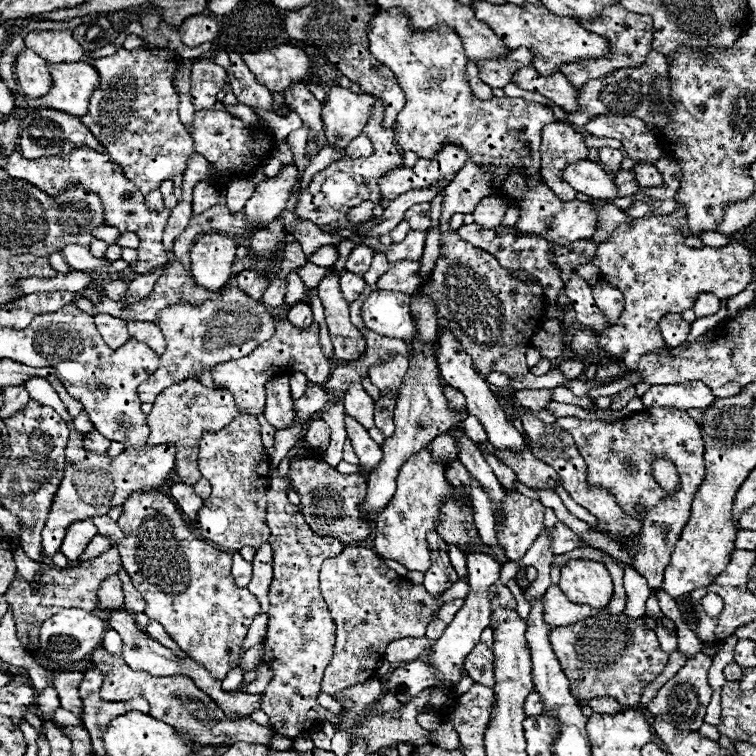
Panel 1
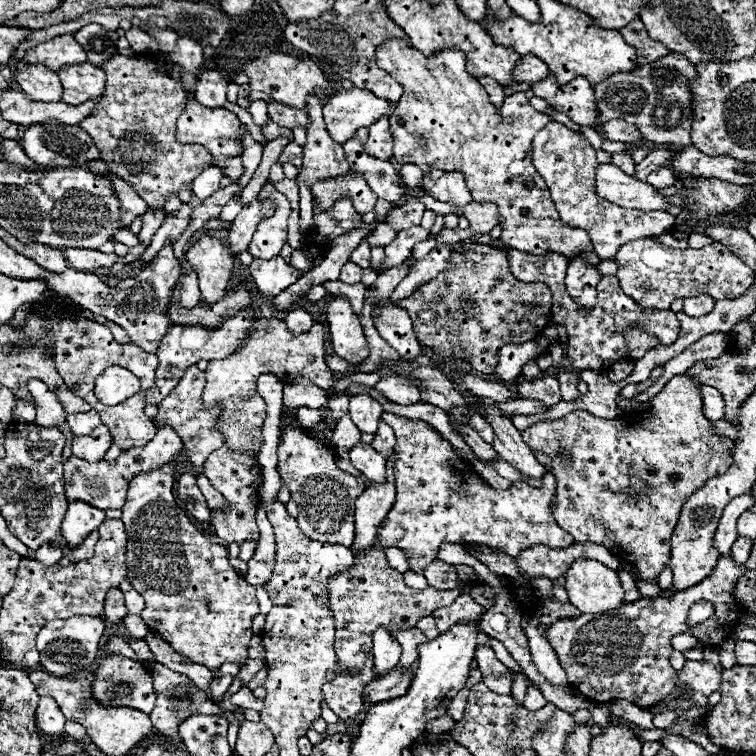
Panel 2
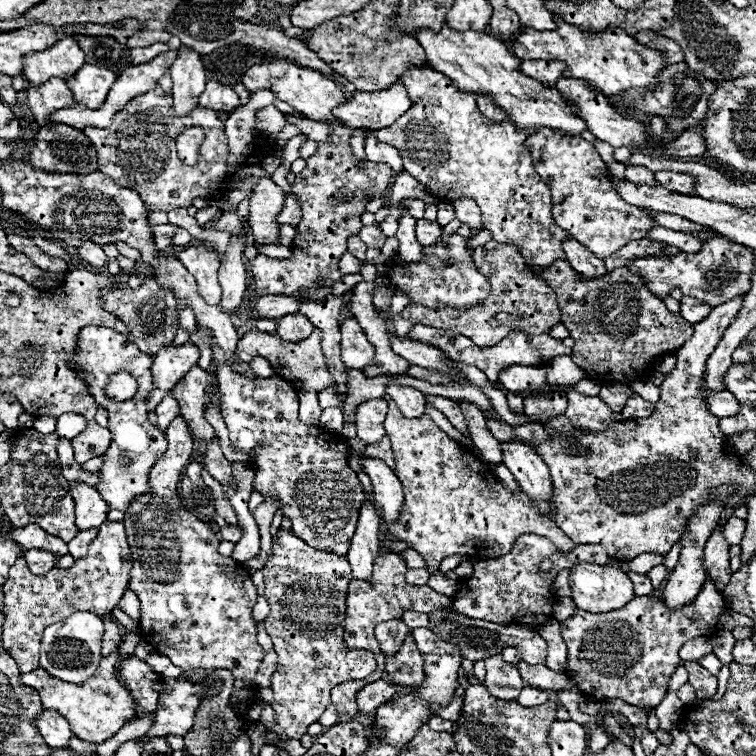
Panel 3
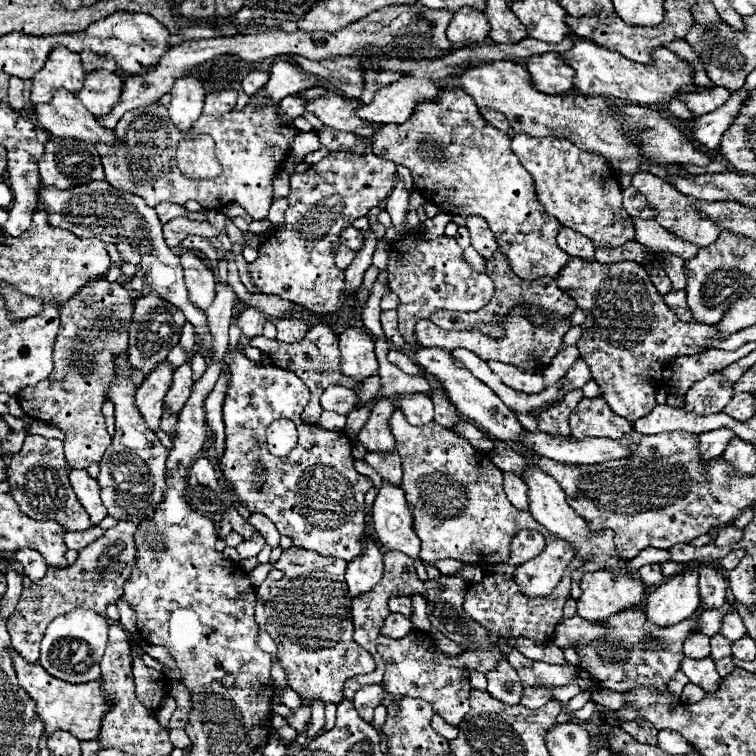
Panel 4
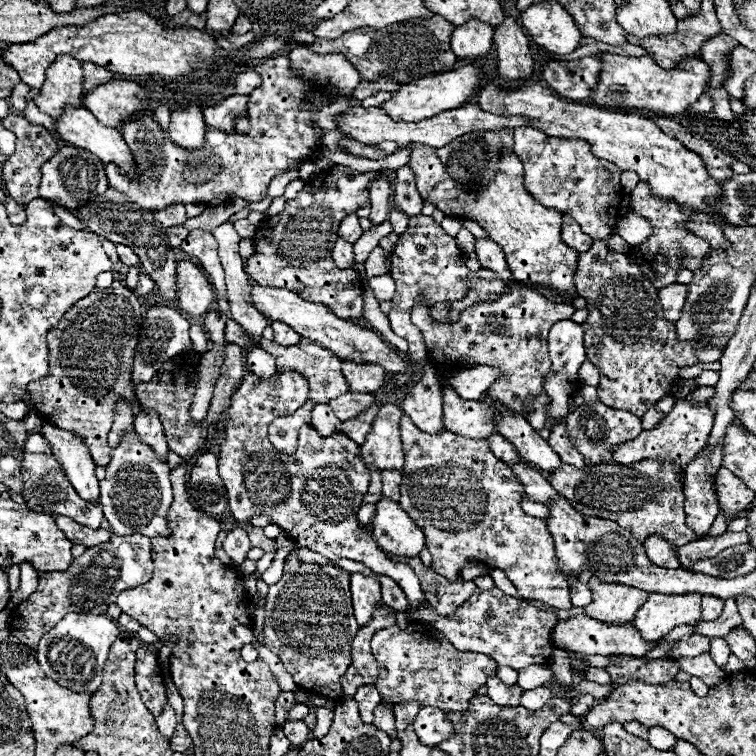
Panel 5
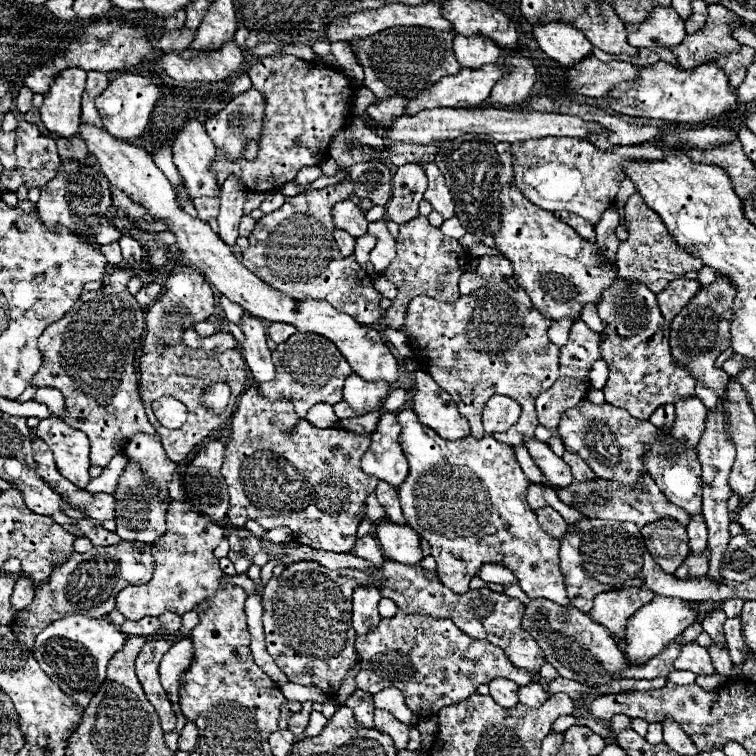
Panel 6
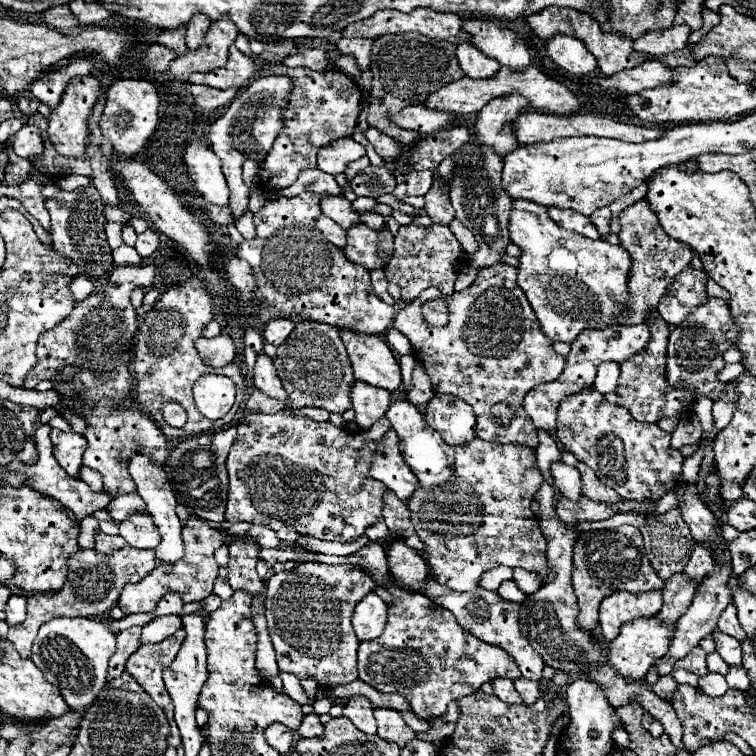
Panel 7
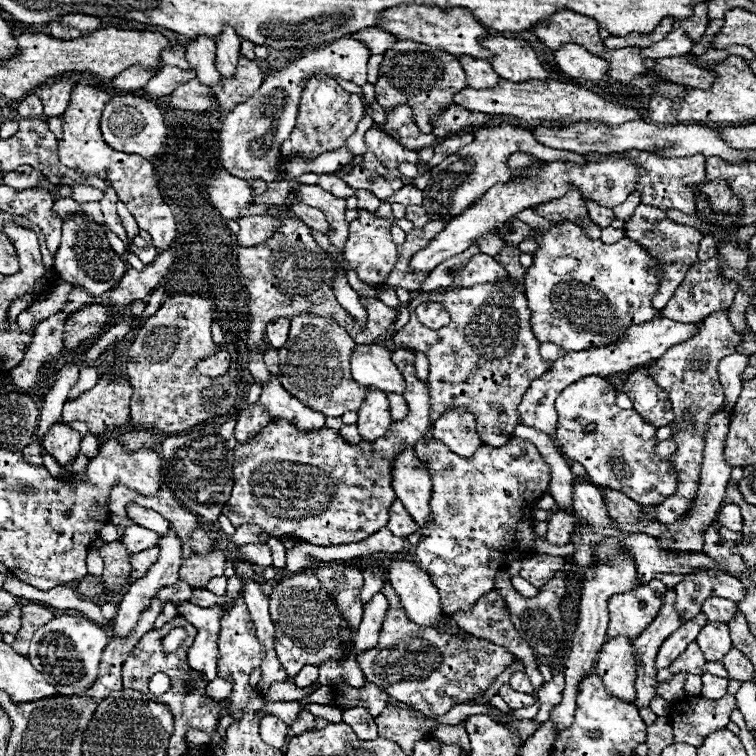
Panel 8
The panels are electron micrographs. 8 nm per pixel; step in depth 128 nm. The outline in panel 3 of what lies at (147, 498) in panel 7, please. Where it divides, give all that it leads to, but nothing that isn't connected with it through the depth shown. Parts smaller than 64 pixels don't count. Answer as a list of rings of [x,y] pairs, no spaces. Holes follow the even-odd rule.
[[[190,340],[182,346],[166,344],[154,356],[152,376],[154,376],[156,390],[148,394],[148,400],[146,400],[148,410],[154,410],[164,400],[164,396],[182,380],[182,376],[198,362],[198,358],[200,358],[200,348]]]

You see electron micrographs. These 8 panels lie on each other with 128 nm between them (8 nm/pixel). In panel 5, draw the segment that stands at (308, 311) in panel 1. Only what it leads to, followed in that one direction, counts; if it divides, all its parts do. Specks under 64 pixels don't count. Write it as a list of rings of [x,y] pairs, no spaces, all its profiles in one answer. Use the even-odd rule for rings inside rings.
[[[272,322],[272,328],[274,328],[274,342],[278,342],[282,346],[294,346],[302,338],[302,336],[298,336],[298,332],[294,332],[290,326],[286,326],[282,322]]]

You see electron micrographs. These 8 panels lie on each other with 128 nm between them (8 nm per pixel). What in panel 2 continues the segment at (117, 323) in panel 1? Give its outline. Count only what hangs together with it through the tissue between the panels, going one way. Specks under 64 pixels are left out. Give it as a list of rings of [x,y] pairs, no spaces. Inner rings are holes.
[[[92,316],[92,320],[94,320],[94,322],[107,326],[112,332],[114,339],[118,343],[126,344],[131,341],[127,333],[122,328],[120,328],[120,326],[116,326],[114,322],[106,319],[104,316]]]

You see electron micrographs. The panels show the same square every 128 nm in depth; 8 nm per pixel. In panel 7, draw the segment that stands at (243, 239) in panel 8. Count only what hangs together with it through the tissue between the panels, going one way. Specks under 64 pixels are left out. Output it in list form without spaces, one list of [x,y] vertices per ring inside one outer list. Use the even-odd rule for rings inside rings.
[[[246,210],[246,212],[244,212],[244,216],[236,222],[236,228],[238,228],[238,232],[240,232],[246,240],[250,240],[250,238],[254,238],[254,236],[256,236],[254,222],[252,222],[252,212],[250,212],[250,210]]]

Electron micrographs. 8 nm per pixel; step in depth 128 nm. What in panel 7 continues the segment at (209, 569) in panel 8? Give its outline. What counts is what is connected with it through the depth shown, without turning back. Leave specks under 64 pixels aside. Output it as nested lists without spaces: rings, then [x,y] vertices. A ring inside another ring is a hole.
[[[190,518],[186,522],[182,522],[182,538],[184,538],[184,556],[174,562],[174,564],[164,564],[162,560],[156,560],[156,568],[142,578],[136,584],[126,584],[120,592],[118,598],[118,608],[128,616],[128,614],[142,614],[142,612],[154,612],[156,604],[168,594],[168,592],[176,592],[180,594],[180,598],[184,600],[184,604],[188,602],[196,602],[202,600],[206,596],[212,594],[212,586],[218,574],[218,564],[214,560],[214,550],[220,548],[224,544],[224,536],[218,528],[210,526],[206,520],[200,518]]]

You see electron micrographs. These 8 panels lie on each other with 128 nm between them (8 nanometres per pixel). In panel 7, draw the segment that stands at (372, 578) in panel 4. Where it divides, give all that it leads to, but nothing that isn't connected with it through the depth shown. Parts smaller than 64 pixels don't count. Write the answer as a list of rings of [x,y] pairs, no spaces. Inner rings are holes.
[[[366,594],[354,608],[352,614],[352,626],[356,630],[356,636],[360,640],[374,640],[382,634],[382,628],[386,624],[386,612],[388,606],[382,602],[376,594]]]

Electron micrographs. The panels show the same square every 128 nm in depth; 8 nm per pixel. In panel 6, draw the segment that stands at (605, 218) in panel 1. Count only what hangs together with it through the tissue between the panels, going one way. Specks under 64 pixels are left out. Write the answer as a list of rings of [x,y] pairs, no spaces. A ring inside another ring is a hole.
[[[546,136],[546,138],[530,138],[530,140],[522,140],[522,142],[514,142],[514,144],[512,144],[512,158],[514,158],[514,182],[516,182],[516,186],[520,188],[520,192],[522,192],[522,194],[524,194],[530,202],[534,202],[536,206],[540,206],[540,208],[544,208],[544,210],[552,210],[552,212],[562,212],[562,210],[564,210],[564,212],[574,212],[574,214],[582,216],[584,220],[590,220],[590,224],[592,224],[592,226],[596,226],[596,224],[600,222],[602,214],[604,214],[608,208],[612,208],[612,206],[614,206],[616,192],[618,192],[618,188],[620,188],[620,182],[624,180],[624,170],[622,170],[620,162],[622,162],[622,160],[660,160],[664,152],[666,152],[666,150],[662,150],[660,146],[652,146],[652,144],[642,144],[642,146],[622,146],[622,148],[614,148],[612,152],[602,152],[602,150],[598,150],[594,144],[590,144],[590,142],[582,140],[582,138],[556,138],[556,136]]]

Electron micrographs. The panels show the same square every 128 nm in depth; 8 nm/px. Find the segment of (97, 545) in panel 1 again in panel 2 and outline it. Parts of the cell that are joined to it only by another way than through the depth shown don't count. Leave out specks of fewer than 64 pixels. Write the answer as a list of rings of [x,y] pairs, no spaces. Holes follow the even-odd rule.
[[[92,532],[92,534],[86,538],[84,544],[80,544],[78,548],[72,550],[72,556],[74,556],[76,560],[90,560],[90,558],[94,556],[94,544],[98,542],[98,538],[100,538],[100,534],[98,534],[98,532]]]

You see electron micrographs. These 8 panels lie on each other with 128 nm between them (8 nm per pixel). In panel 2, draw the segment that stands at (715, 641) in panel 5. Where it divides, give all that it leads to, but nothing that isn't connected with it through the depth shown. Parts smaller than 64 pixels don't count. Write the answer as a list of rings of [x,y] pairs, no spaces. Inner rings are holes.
[[[732,638],[724,640],[722,644],[722,650],[720,650],[720,662],[722,662],[722,668],[728,670],[728,668],[734,668],[738,662],[736,662],[736,656],[734,656],[734,646],[732,646]]]

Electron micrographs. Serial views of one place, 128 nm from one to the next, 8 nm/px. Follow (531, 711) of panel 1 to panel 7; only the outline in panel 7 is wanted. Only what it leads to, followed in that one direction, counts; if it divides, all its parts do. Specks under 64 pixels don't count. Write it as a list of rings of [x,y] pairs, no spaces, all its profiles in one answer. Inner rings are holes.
[[[518,678],[518,680],[514,680],[514,684],[516,684],[516,690],[518,690],[518,694],[522,696],[522,700],[524,700],[526,706],[536,704],[536,700],[538,700],[540,694],[542,694],[538,682],[526,680],[526,678]]]

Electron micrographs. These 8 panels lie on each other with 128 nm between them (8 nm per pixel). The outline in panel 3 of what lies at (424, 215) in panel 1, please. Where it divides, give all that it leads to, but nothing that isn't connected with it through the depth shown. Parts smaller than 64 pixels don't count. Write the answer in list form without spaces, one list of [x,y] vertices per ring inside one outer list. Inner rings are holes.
[[[406,198],[404,202],[406,202],[406,210],[408,210],[408,214],[410,214],[412,218],[420,220],[420,218],[422,218],[422,214],[424,214],[426,204],[424,204],[422,200],[418,200],[418,198]],[[394,204],[394,206],[390,208],[390,214],[388,214],[388,216],[386,216],[386,218],[380,222],[380,228],[384,230],[384,234],[386,234],[388,238],[396,234],[400,218],[402,218],[402,210],[400,210],[400,204]]]

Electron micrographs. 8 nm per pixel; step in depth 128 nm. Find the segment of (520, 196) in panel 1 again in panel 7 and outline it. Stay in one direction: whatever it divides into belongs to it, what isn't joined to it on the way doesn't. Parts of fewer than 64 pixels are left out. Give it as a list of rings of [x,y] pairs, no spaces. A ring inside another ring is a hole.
[[[436,170],[432,174],[434,182],[430,192],[424,196],[426,198],[424,210],[436,224],[450,224],[455,218],[455,210],[449,199],[449,185],[442,180],[442,176],[438,176]],[[514,200],[510,212],[510,242],[520,248],[518,258],[518,286],[526,292],[532,310],[540,322],[542,332],[554,342],[574,342],[574,336],[586,328],[604,328],[606,322],[616,318],[620,312],[618,300],[628,300],[626,294],[626,280],[630,268],[630,256],[622,246],[608,244],[604,240],[590,240],[576,232],[560,228],[548,216],[548,208],[534,204],[530,200]]]

